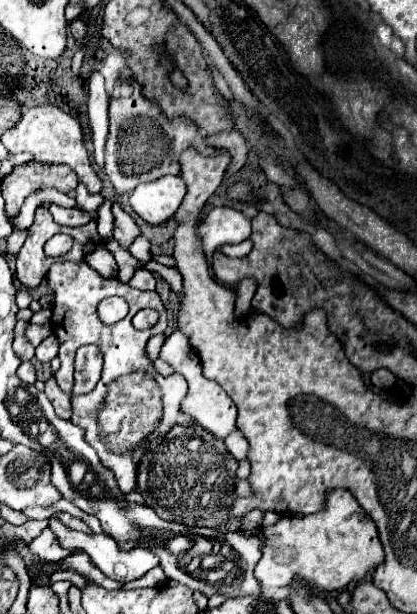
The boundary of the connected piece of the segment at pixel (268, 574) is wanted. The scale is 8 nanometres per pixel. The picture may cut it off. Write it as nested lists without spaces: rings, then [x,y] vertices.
[[[345,489],[331,491],[323,511],[291,519],[281,517],[275,525],[263,527],[263,535],[263,557],[255,567],[255,577],[263,589],[281,589],[299,581],[333,593],[349,583],[359,583],[385,559],[373,519],[367,517],[357,499]]]

